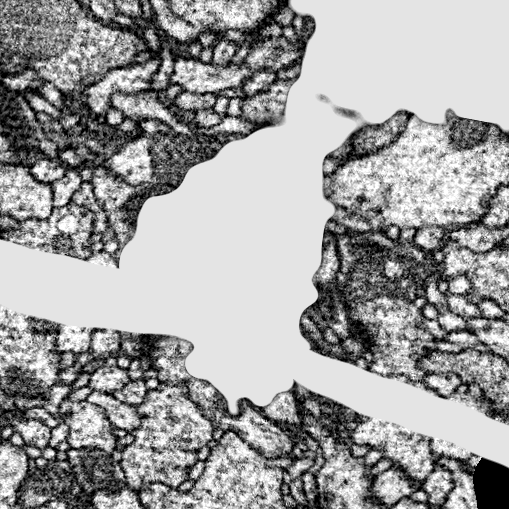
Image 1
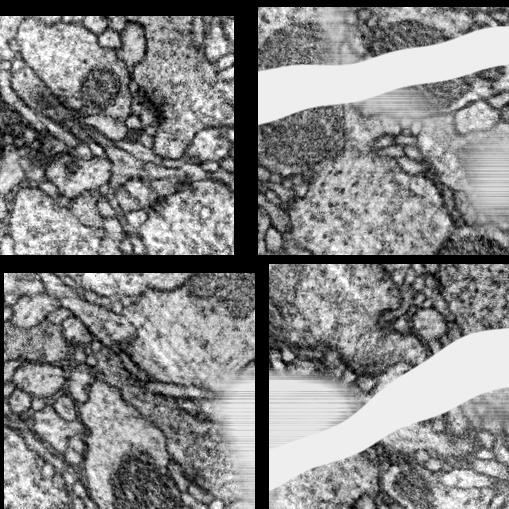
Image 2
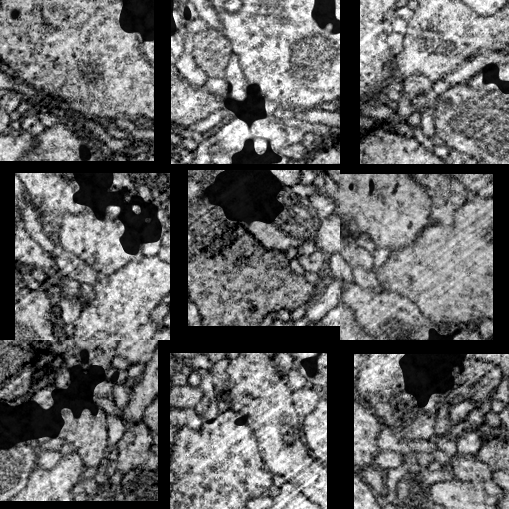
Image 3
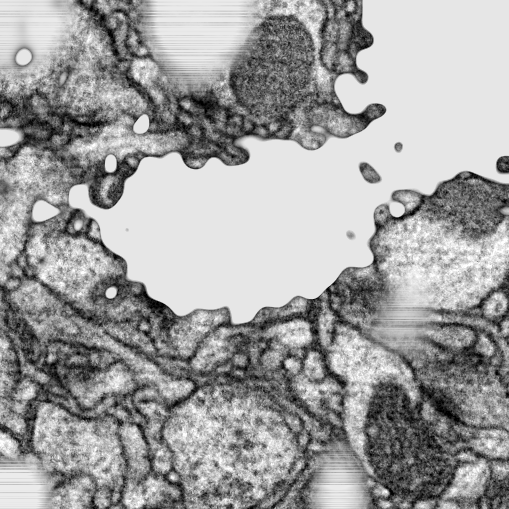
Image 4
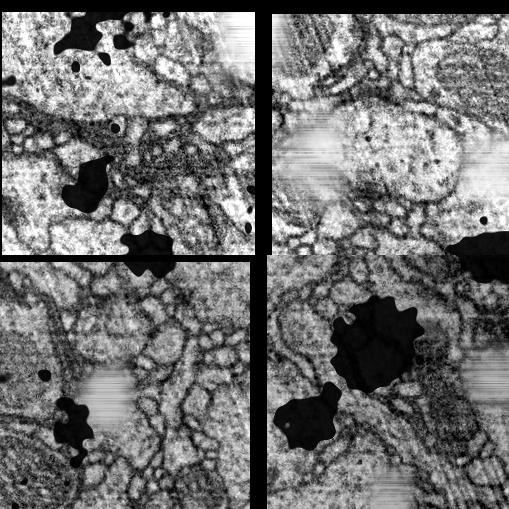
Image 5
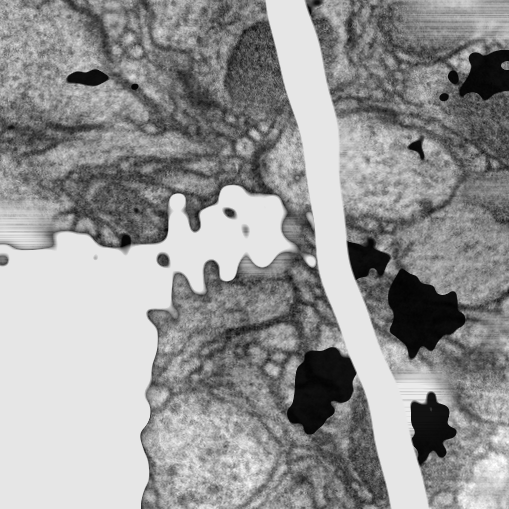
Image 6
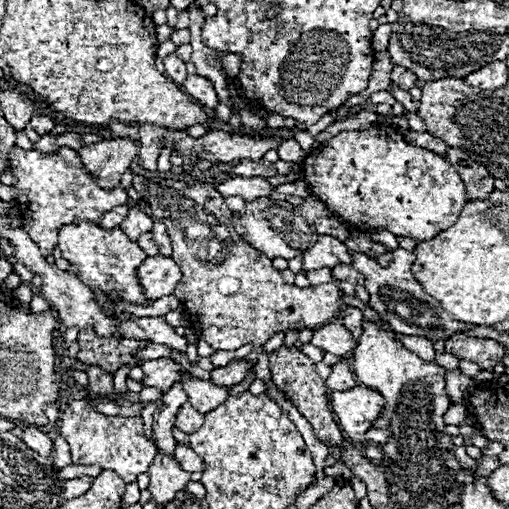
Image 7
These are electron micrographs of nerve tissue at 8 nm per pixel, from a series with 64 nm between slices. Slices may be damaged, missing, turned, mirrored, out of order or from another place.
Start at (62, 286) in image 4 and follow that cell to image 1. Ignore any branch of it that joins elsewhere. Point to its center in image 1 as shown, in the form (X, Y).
(6, 190)

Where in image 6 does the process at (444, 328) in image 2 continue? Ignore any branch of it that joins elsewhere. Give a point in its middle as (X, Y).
(133, 71)

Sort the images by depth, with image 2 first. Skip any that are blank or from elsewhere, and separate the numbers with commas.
2, 4, 6, 7, 5, 3, 1

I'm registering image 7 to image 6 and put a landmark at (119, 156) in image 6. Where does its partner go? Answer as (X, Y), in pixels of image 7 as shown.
(169, 154)

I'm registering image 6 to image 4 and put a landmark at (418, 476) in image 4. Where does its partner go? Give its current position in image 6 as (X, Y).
(436, 471)

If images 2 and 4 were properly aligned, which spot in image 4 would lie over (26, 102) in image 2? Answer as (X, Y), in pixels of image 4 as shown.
(38, 317)

